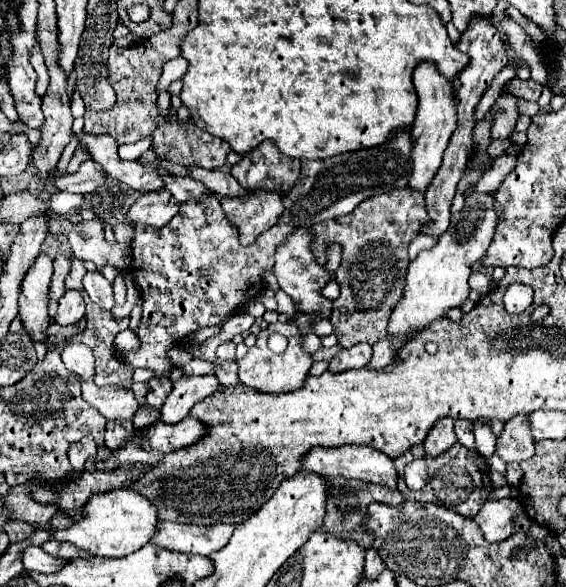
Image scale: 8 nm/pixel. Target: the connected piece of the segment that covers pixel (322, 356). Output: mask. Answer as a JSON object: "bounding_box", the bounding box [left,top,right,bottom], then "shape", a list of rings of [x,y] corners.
{"bounding_box":[312,344,342,361],"shape":[[[336,344],[331,348],[322,347],[317,352],[312,354],[313,361],[330,361],[335,354],[342,350],[342,346],[340,344]]]}

